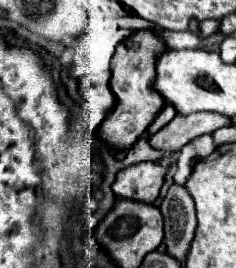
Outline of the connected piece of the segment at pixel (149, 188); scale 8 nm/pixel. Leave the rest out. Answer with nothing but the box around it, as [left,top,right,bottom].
[113,162,167,202]

